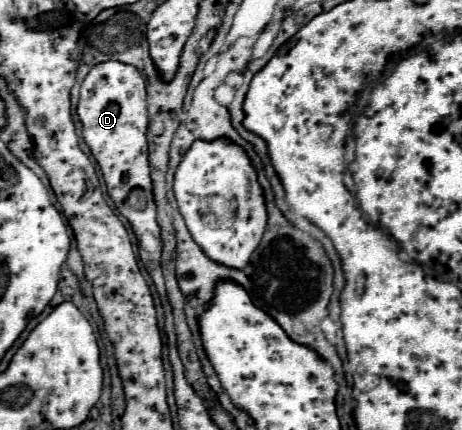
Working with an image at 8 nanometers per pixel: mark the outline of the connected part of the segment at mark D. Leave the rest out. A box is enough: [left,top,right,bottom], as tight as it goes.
[78,62,170,308]

